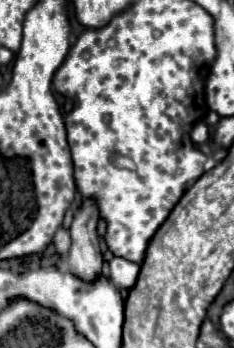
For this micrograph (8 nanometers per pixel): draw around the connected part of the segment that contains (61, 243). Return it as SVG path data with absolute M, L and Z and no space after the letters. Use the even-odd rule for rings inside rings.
M60 226L60 228L56 230L56 234L54 234L54 246L58 248L60 256L66 254L66 250L68 250L68 246L70 246L70 234L68 234L68 230L66 230L64 226Z

